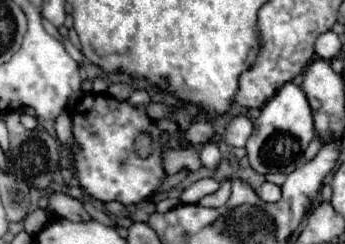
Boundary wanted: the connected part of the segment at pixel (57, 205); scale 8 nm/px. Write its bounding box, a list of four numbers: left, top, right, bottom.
[49,194,91,222]

